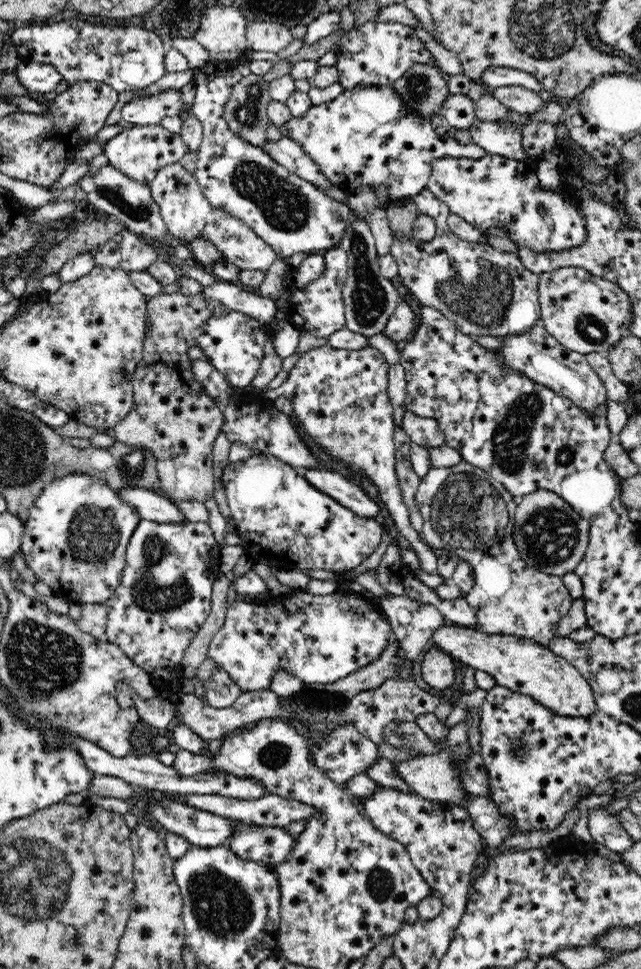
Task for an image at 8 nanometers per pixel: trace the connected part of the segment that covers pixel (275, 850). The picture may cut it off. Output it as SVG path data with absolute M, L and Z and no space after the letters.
M243 821L237 824L234 837L228 838L227 845L244 859L252 859L272 868L287 859L295 841L282 827L248 826Z

